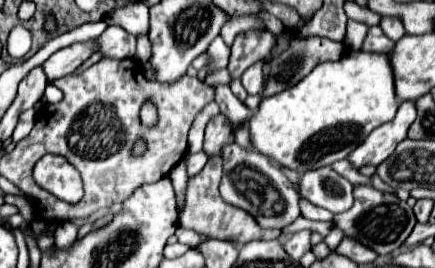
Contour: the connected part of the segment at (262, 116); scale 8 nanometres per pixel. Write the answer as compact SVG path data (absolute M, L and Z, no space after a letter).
M351 50L337 62L327 62L315 66L301 82L295 86L271 96L263 98L257 112L249 120L249 132L253 148L273 162L287 166L299 174L307 170L315 170L321 166L329 166L331 162L347 158L359 142L363 142L371 130L395 118L399 108L395 96L395 78L391 68L391 54L363 52Z

